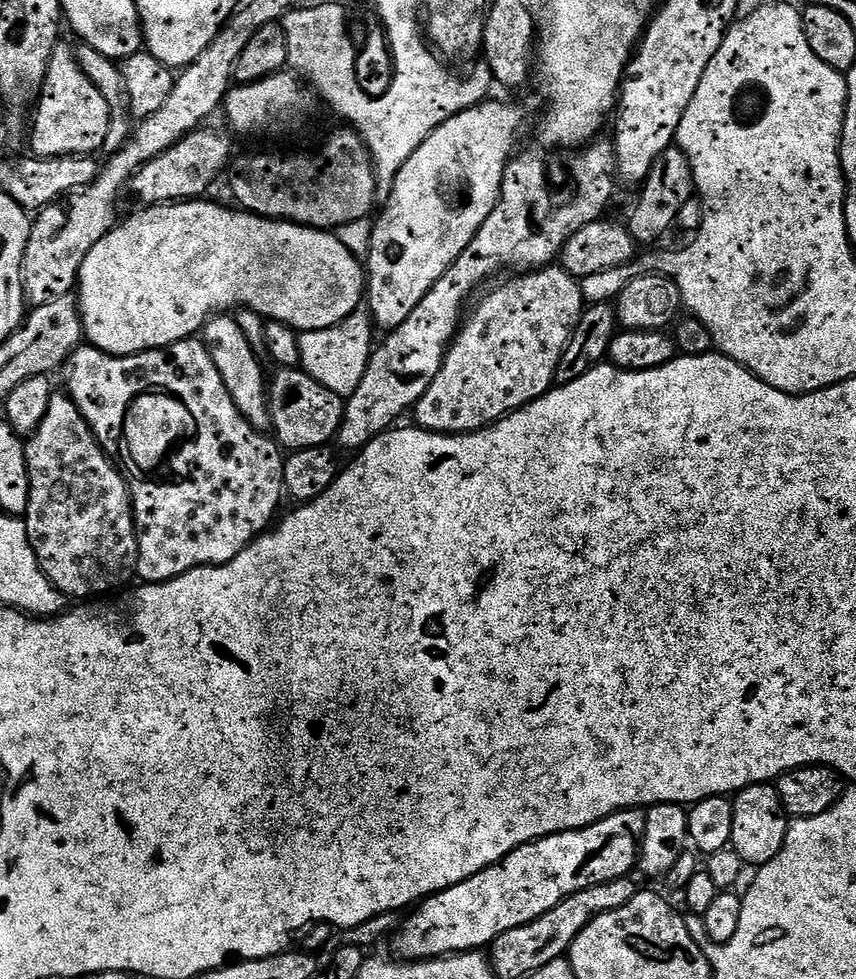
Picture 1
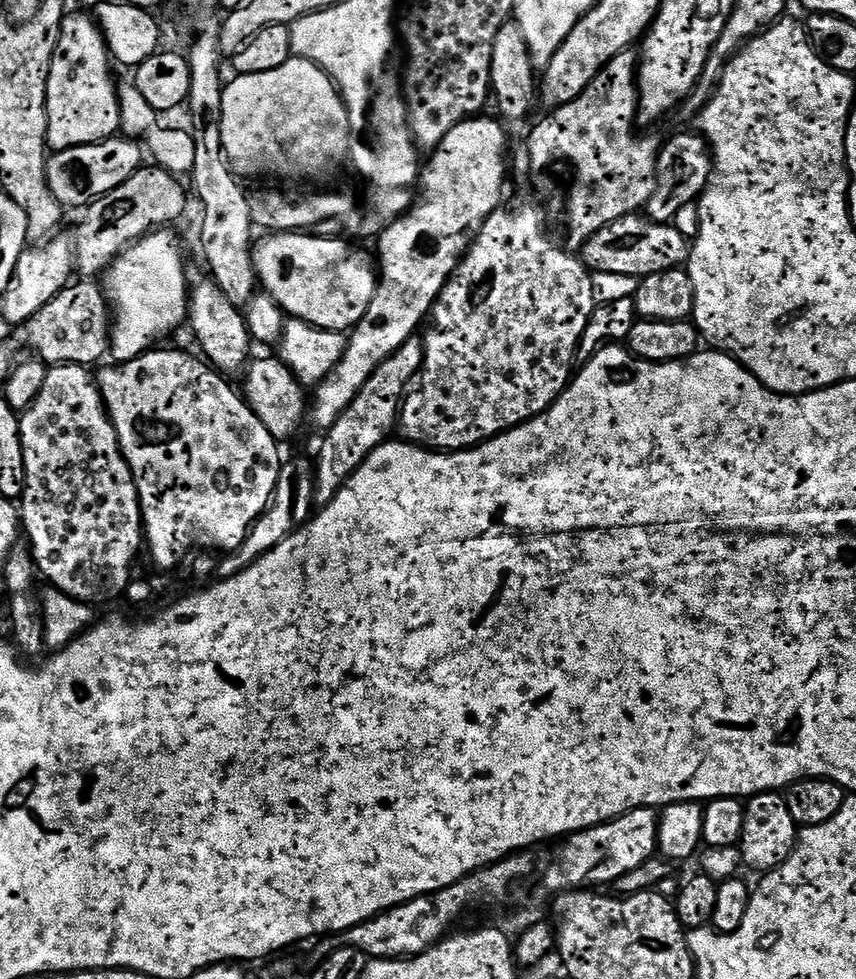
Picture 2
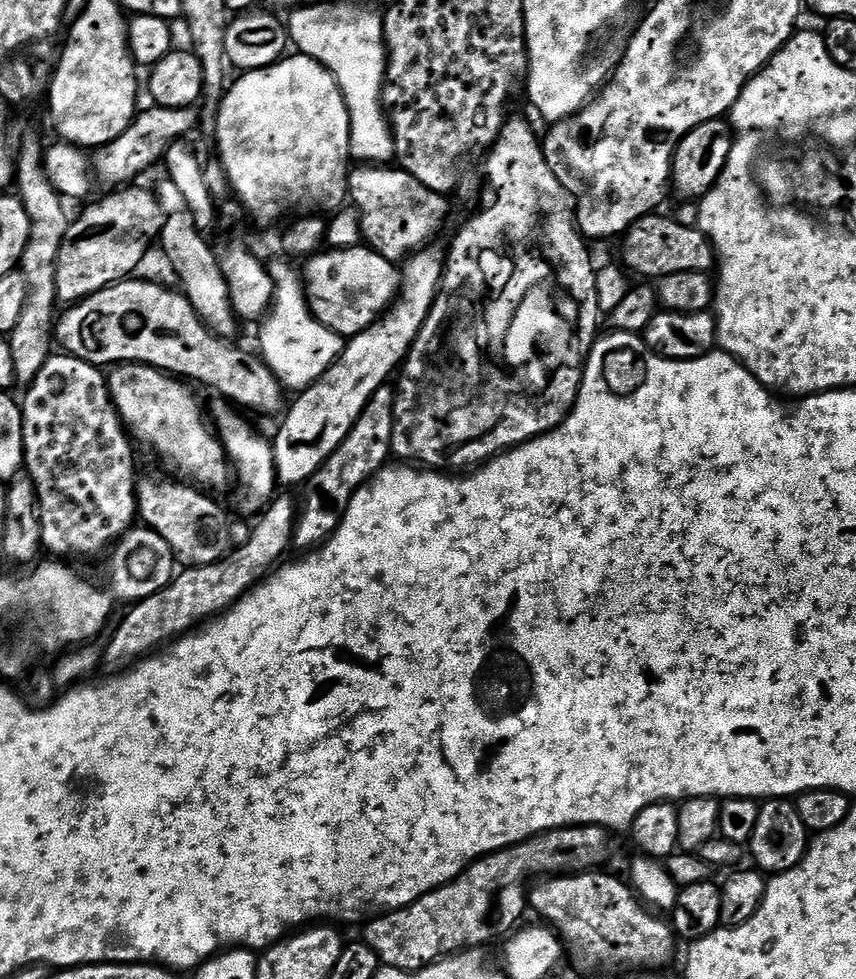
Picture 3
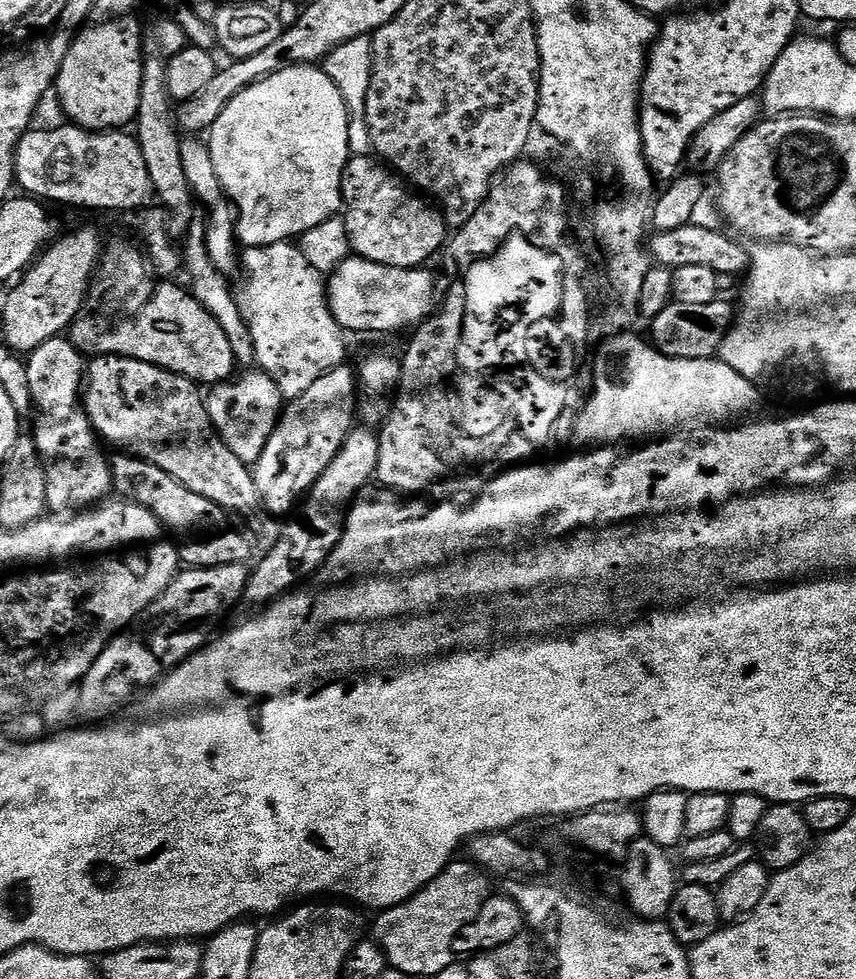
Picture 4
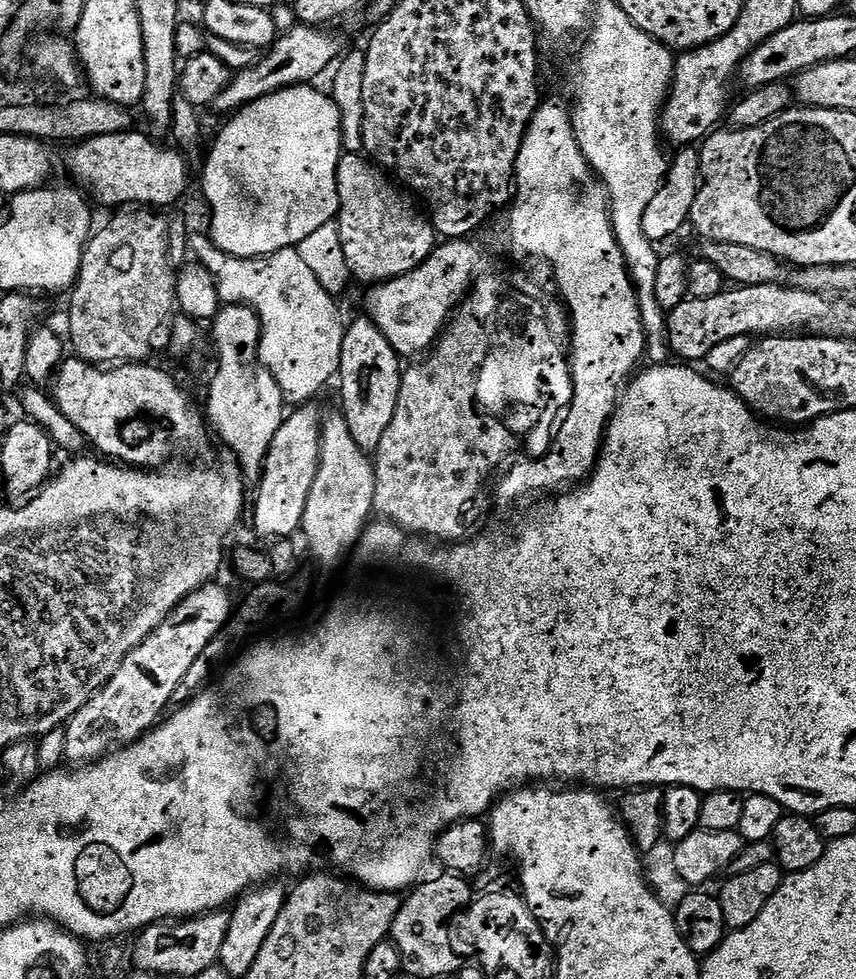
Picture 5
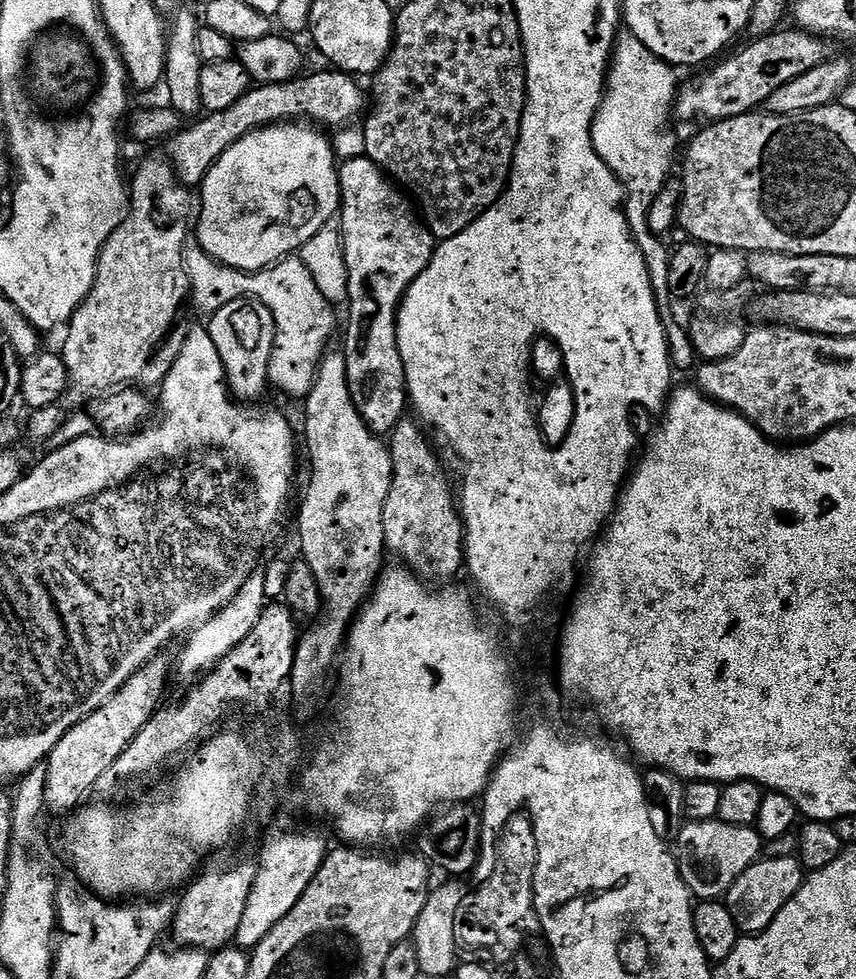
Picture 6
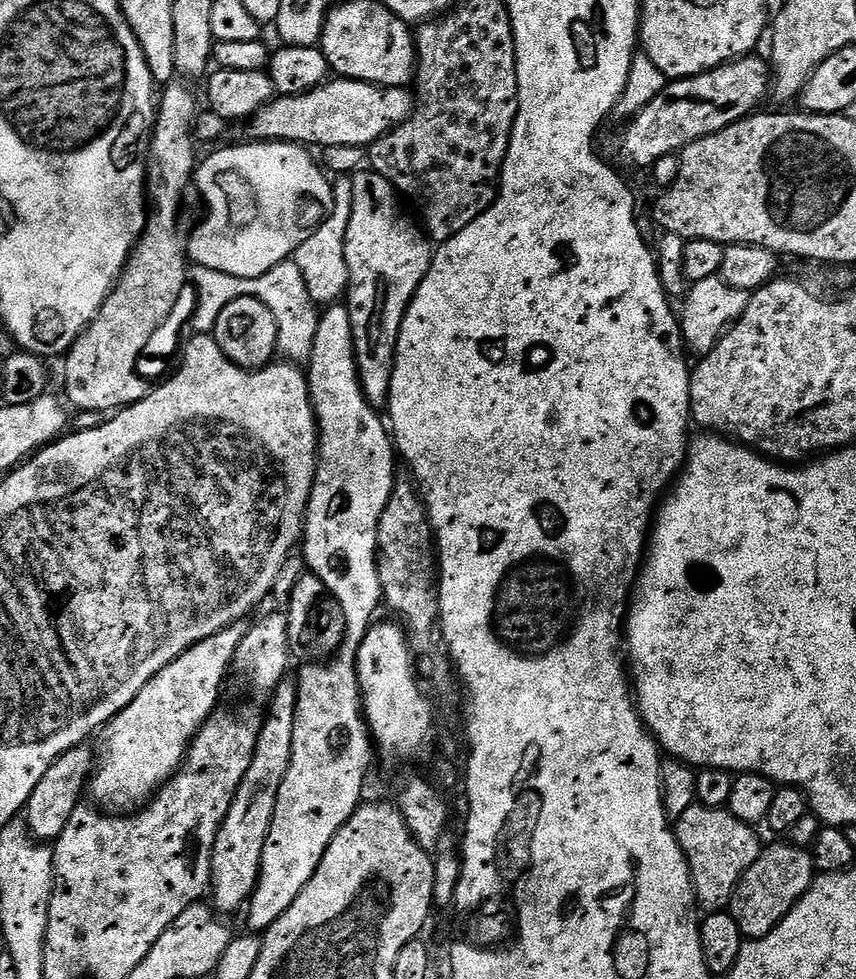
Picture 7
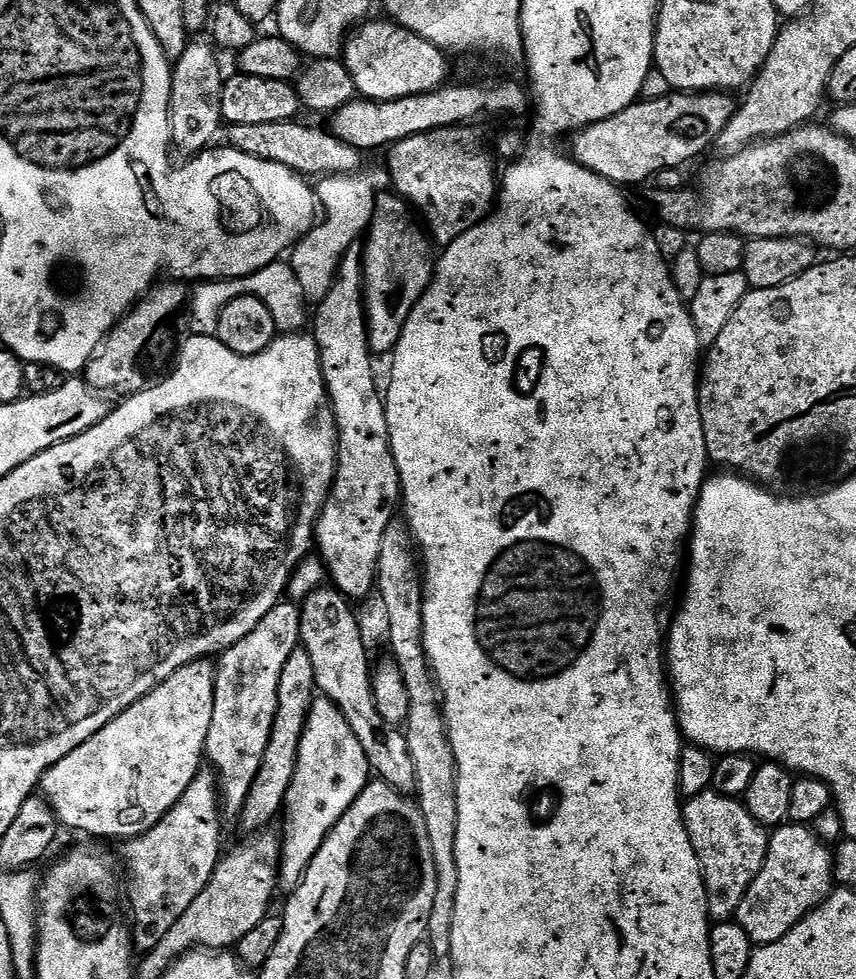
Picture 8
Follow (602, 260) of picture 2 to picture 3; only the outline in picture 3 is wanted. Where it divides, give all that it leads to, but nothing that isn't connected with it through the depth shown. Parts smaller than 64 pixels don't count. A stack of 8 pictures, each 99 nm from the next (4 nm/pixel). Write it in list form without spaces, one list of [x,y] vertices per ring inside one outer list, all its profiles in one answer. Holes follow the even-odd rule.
[[[660,215],[644,216],[624,233],[622,243],[624,243],[625,265],[623,264],[623,267],[629,273],[637,272],[640,276],[653,276],[653,278],[686,272],[711,273],[718,257],[708,237],[700,231],[699,227],[682,226],[671,215]]]

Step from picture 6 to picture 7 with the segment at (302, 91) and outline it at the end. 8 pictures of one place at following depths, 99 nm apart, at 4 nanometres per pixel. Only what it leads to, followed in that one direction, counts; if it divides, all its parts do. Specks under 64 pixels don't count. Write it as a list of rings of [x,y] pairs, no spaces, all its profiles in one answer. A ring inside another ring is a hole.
[[[332,78],[297,96],[277,95],[268,104],[257,108],[247,121],[247,139],[252,142],[287,142],[316,150],[367,149],[412,115],[413,107],[414,96],[407,87],[384,88],[365,80]]]

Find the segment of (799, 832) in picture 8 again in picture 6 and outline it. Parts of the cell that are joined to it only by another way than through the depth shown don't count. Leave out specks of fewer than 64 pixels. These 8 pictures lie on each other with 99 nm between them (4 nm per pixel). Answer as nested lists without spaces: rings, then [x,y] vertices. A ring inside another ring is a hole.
[[[796,856],[786,858],[761,858],[749,866],[746,874],[730,886],[730,890],[722,898],[722,902],[730,910],[730,918],[734,918],[734,926],[741,934],[755,934],[766,930],[770,922],[778,916],[778,910],[798,892],[804,884],[806,869]]]

